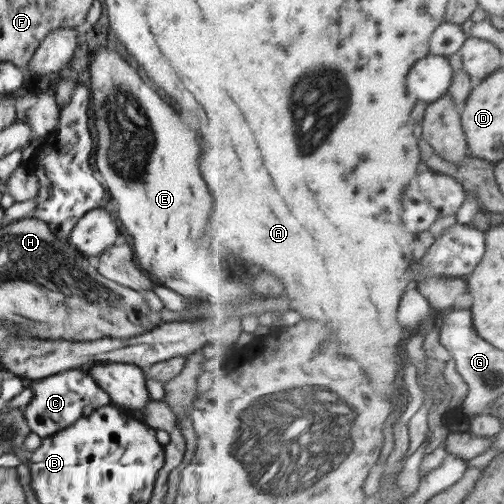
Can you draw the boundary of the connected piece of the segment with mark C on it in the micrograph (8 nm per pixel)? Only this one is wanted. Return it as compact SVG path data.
M81 368L61 371L58 374L36 379L29 383L32 391L31 400L23 408L23 417L33 434L41 439L49 437L66 426L72 425L79 417L81 410L90 404L92 408L110 404L110 398Z

